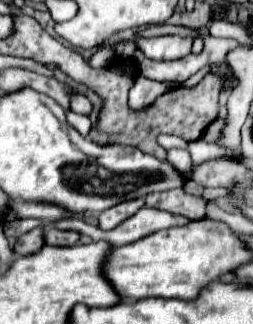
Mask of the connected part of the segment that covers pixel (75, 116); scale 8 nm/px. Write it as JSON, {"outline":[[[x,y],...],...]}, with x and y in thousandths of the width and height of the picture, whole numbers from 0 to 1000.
{"outline":[[[269,343],[261,367],[269,367],[269,380],[277,380],[277,386],[316,410],[316,417],[332,417],[332,423],[356,417],[364,380],[356,380],[356,367],[348,367],[340,355],[316,355],[316,349],[292,349],[292,343]]]}

